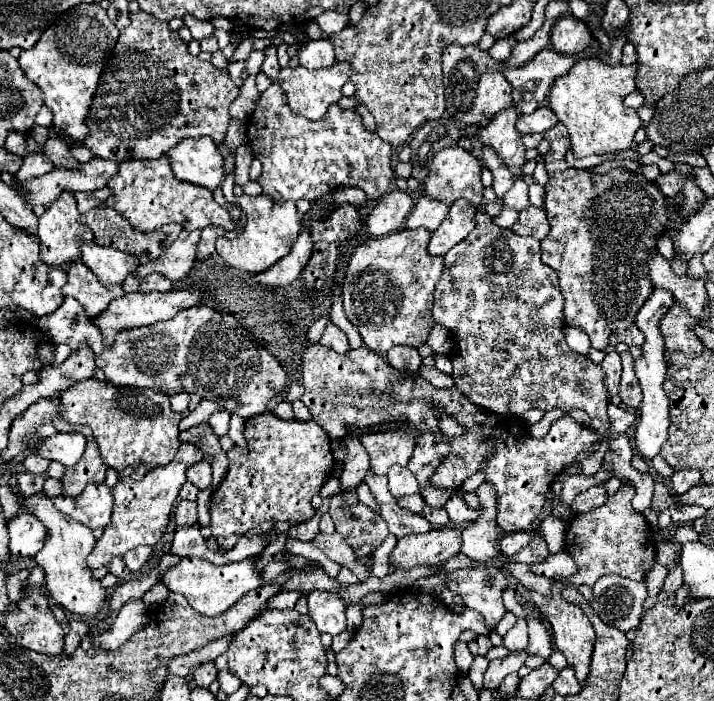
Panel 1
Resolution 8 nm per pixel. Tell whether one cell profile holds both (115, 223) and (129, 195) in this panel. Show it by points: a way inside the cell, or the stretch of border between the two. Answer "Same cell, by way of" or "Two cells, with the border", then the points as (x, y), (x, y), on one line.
Two cells, with the border (105, 205), (119, 211), (119, 214), (124, 216), (131, 223), (131, 226), (135, 227), (136, 231), (142, 233), (154, 232), (167, 224), (176, 224)

